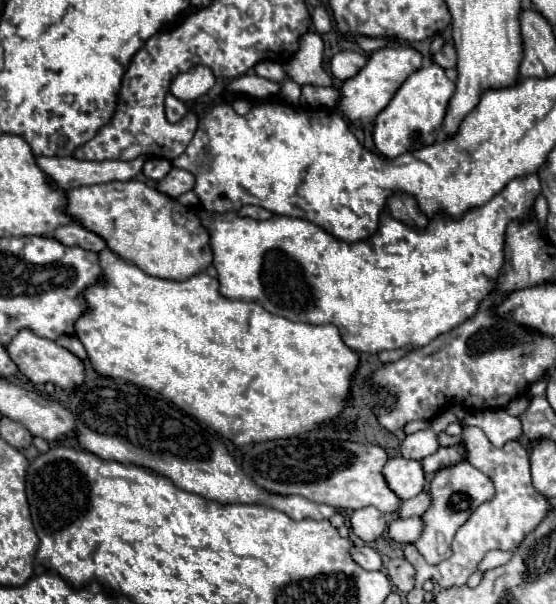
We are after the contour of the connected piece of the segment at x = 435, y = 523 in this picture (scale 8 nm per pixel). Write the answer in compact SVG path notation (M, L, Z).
M463 460L459 464L439 470L429 484L429 492L431 492L433 504L431 504L431 510L423 514L425 530L421 538L415 542L415 546L427 562L437 564L443 558L451 556L451 542L453 542L455 530L459 530L459 526L467 522L467 518L473 514L477 506L481 506L483 502L489 502L495 496L495 488L491 478L487 478L483 472L475 470L467 460Z

